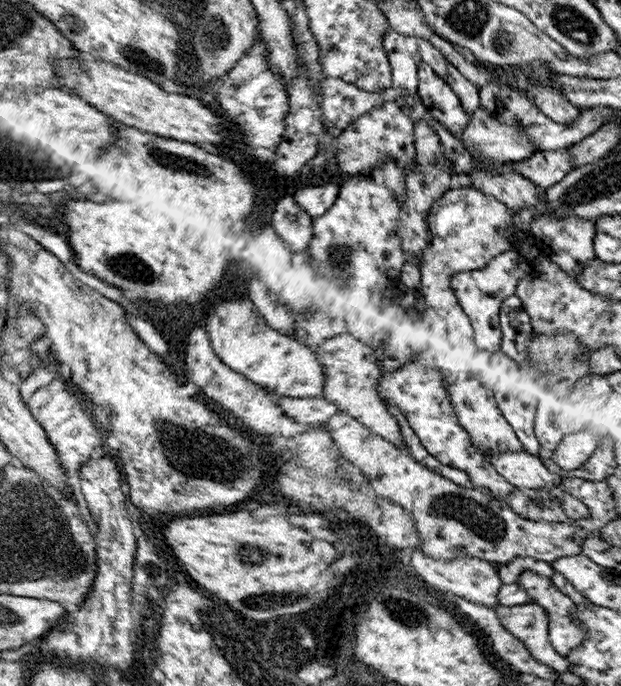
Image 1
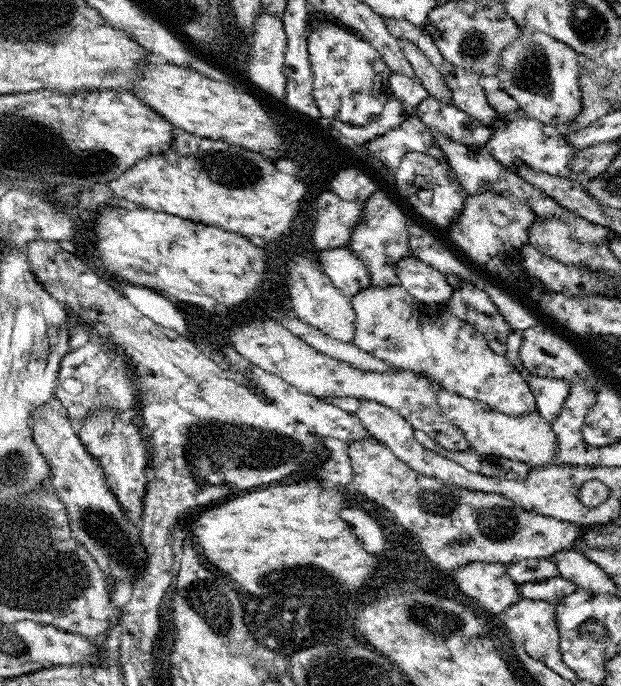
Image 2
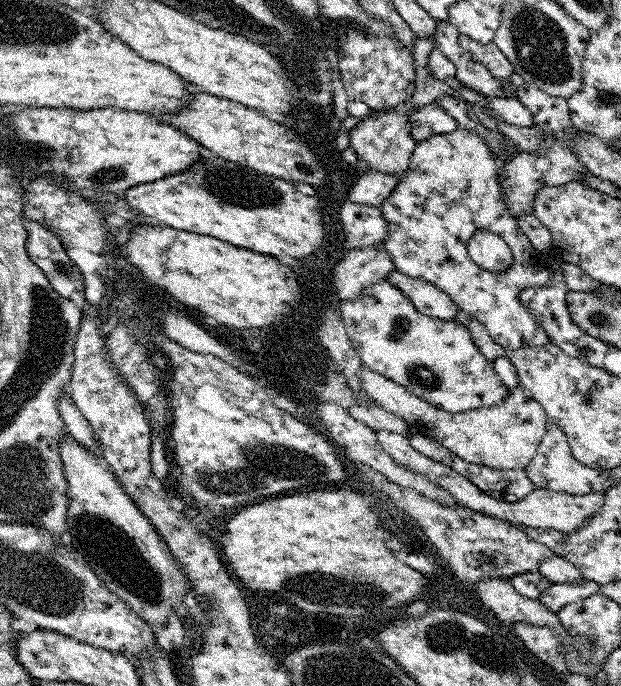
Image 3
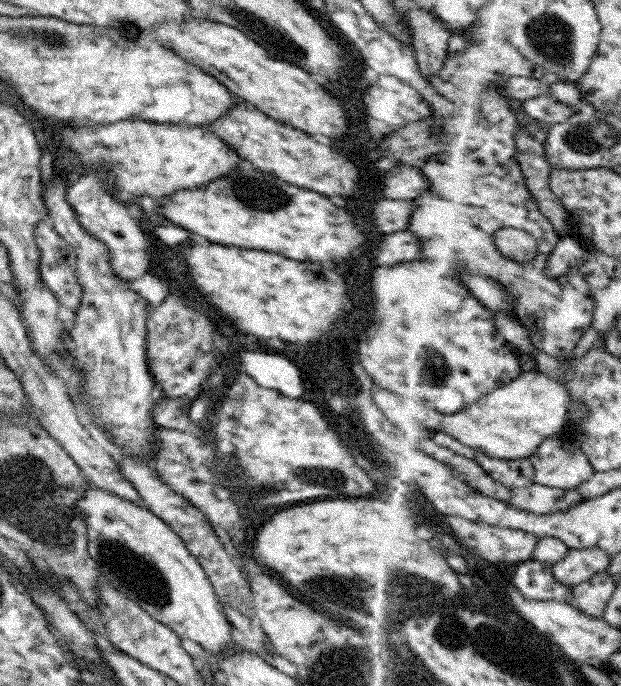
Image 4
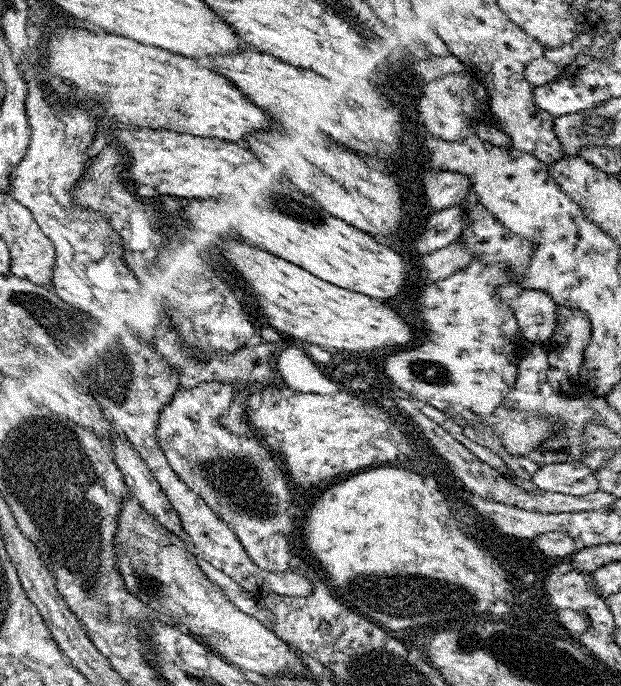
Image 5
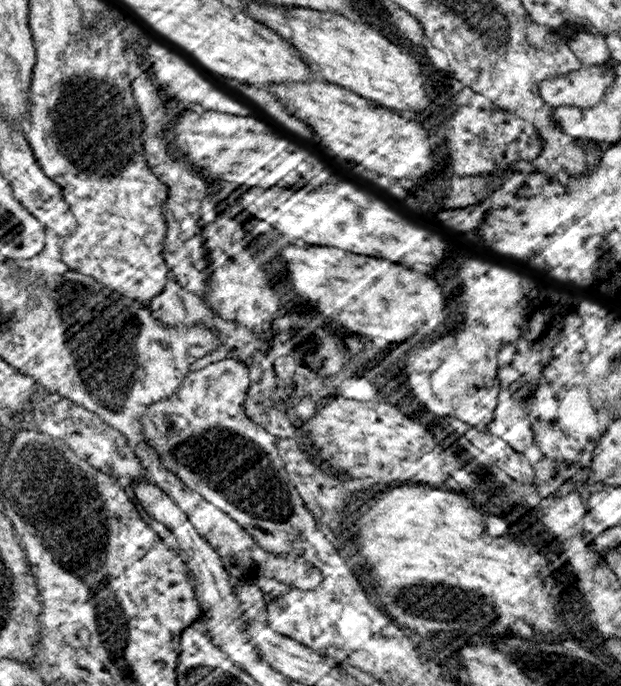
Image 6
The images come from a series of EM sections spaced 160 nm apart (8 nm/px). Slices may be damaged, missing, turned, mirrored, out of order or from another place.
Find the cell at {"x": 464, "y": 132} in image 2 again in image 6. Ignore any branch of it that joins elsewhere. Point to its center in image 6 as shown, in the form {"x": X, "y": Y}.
{"x": 612, "y": 122}

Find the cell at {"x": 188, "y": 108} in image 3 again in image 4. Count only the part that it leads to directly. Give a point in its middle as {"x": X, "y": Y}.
{"x": 278, "y": 149}

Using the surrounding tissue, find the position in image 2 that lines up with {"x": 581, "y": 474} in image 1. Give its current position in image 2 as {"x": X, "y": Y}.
{"x": 604, "y": 452}

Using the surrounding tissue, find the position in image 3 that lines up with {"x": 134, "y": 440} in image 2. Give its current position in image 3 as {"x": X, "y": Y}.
{"x": 129, "y": 446}

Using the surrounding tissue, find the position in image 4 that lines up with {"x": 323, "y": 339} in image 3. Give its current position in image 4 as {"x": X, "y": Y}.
{"x": 324, "y": 341}

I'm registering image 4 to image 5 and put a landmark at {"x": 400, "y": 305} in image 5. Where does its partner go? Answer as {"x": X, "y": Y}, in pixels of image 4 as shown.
{"x": 389, "y": 280}

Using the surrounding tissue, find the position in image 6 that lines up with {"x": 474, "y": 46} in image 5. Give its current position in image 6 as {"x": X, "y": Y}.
{"x": 468, "y": 71}

